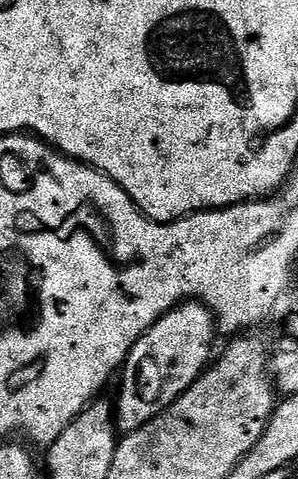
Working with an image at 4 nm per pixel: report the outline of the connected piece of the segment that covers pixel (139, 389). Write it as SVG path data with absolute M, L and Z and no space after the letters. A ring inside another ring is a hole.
M195 299L183 302L166 315L162 315L162 319L154 323L154 327L150 327L140 336L138 343L128 352L128 358L124 360L122 372L118 377L120 394L114 397L117 430L121 434L138 431L146 427L146 423L162 415L162 411L169 409L208 368L214 357L212 344L215 343L216 337L218 338L216 318L208 310L207 305Z

